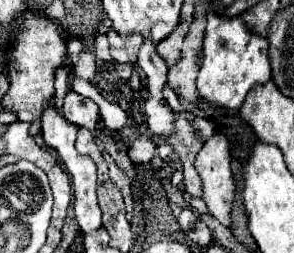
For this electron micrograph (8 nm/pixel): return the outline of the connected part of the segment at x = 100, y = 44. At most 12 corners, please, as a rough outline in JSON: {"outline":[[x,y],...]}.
{"outline":[[106,35],[93,38],[96,56],[99,60],[111,62],[110,45]]}

